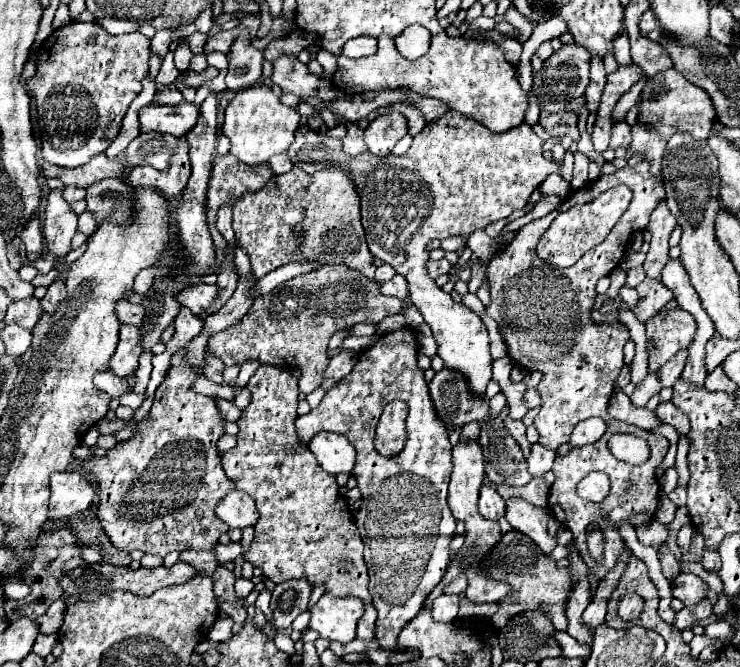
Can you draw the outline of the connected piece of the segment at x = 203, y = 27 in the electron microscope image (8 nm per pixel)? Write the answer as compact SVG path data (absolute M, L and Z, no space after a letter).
M206 8L206 12L200 14L200 18L196 18L194 24L198 26L198 32L208 34L208 30L210 30L210 26L212 26L212 8Z

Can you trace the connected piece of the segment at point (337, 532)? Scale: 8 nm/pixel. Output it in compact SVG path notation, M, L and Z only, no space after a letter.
M262 366L262 368L250 378L250 382L248 382L246 388L248 388L250 394L252 394L252 400L250 400L248 408L242 410L242 416L240 416L240 420L236 422L238 428L240 428L240 432L238 432L238 436L236 436L236 438L238 438L238 444L236 444L236 448L228 450L228 452L222 456L222 466L224 466L226 476L236 484L236 488L248 492L248 494L258 502L258 510L260 510L260 518L258 518L258 522L256 522L256 526L254 526L254 528L256 528L256 534L254 534L254 540L252 540L252 544L250 544L250 548L248 548L246 560L252 562L254 566L262 568L262 574L268 576L270 580L274 580L276 584L286 582L286 580L308 580L308 582L312 584L312 588L318 586L318 584L324 584L326 592L332 594L332 596L336 596L336 598L356 596L356 598L360 598L364 604L370 604L372 598L370 598L370 594L368 594L368 574L366 574L366 562L364 562L364 554L362 554L362 552L364 552L364 542L362 542L360 532L358 532L358 528L356 528L356 524L354 524L354 518L352 518L352 514L350 514L350 510L348 510L346 498L344 498L344 496L340 494L340 490L338 490L336 476L324 472L324 470L320 468L320 464L316 464L316 456L312 456L310 448L298 440L296 430L294 430L294 422L296 422L296 418L298 418L298 414L296 414L296 404L298 404L298 380L290 374L288 368Z

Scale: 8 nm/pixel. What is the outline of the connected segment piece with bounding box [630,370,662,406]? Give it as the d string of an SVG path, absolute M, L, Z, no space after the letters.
M658 370L656 372L648 372L648 376L640 384L636 384L636 390L630 396L630 400L632 400L634 406L644 406L656 392L660 392L660 388L662 388L662 384L660 384Z

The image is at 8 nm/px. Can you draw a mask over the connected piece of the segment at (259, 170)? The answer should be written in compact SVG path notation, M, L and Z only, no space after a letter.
M216 156L214 168L208 184L208 226L213 243L218 250L224 250L226 241L214 226L216 212L226 202L236 202L244 192L256 192L266 186L266 182L272 178L272 170L268 164L262 166L248 166L236 156Z

